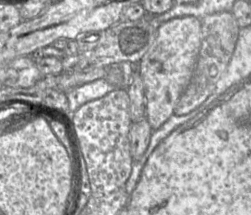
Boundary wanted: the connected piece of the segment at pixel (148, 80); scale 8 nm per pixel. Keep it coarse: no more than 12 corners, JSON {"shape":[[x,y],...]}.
{"shape":[[173,18],[134,65],[153,131],[193,76],[201,19]]}

